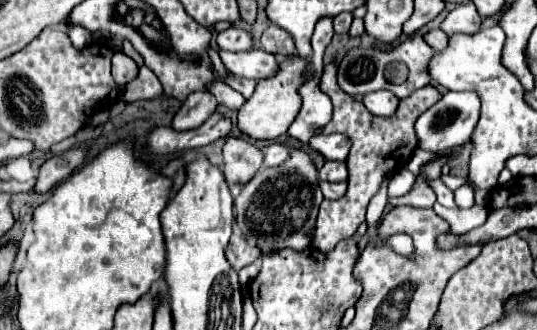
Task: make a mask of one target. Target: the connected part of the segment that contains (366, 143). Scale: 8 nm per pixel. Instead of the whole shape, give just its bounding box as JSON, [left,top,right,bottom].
[313,64,441,250]

